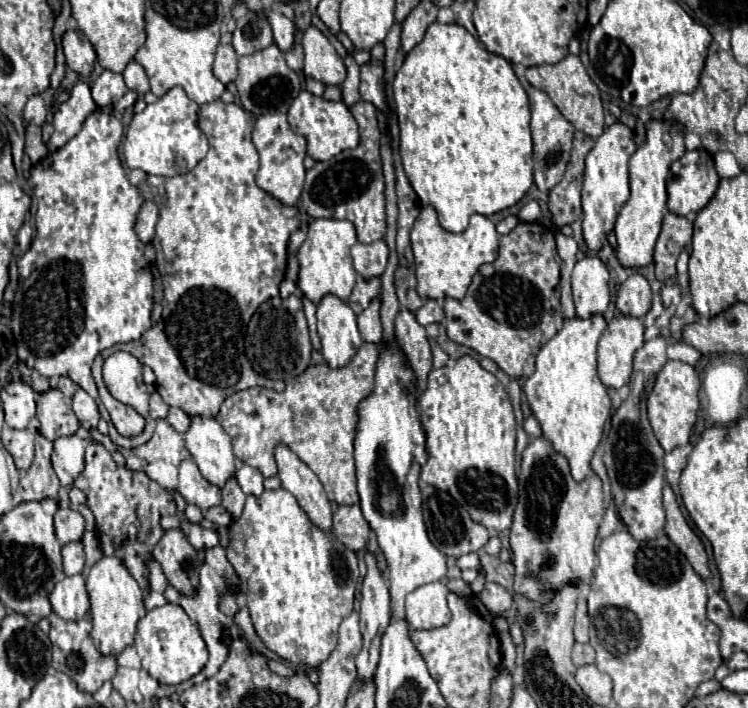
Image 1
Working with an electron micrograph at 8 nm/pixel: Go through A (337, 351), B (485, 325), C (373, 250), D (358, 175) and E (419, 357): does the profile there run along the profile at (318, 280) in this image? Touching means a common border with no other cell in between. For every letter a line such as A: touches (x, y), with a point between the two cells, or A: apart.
A: touches (334, 294)
B: apart
C: touches (352, 259)
D: touches (339, 219)
E: apart

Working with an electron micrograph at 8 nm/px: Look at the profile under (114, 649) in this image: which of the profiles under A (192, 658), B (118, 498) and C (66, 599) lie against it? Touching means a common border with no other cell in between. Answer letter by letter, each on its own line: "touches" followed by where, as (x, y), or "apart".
A: touches (136, 628)
B: touches (127, 571)
C: touches (88, 597)

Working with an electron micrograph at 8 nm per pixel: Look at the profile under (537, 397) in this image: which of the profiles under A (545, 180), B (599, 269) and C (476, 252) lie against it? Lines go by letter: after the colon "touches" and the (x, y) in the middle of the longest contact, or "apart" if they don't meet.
A: apart
B: touches (589, 317)
C: apart

